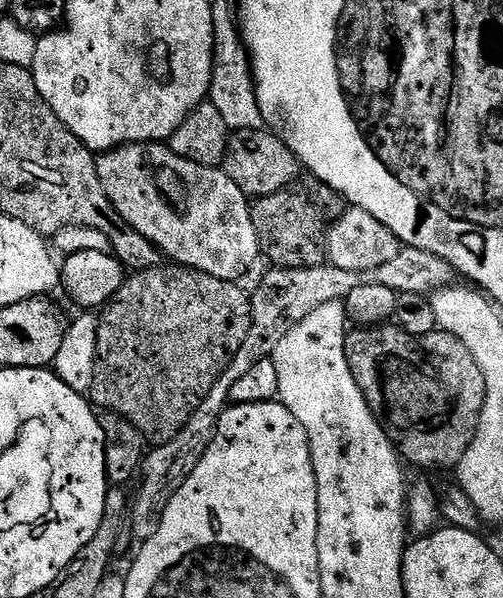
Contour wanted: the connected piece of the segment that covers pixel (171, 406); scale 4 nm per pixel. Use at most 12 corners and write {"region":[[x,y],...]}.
{"region":[[160,264],[101,314],[89,391],[173,440],[249,336],[239,282]]}

